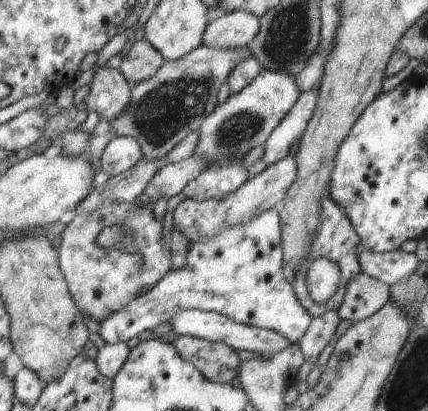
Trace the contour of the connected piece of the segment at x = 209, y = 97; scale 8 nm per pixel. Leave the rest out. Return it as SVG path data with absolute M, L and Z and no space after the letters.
M201 45L177 61L164 60L155 77L132 86L127 109L113 119L110 126L117 136L136 139L151 163L159 161L161 164L187 133L199 130L200 123L217 106L218 87L247 55L246 47L213 49Z

